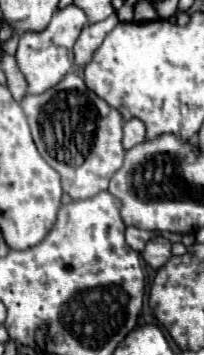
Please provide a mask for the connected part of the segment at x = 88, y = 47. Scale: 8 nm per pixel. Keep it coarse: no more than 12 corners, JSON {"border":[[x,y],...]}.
{"border":[[118,16],[82,28],[74,44],[74,64],[84,68]]}

